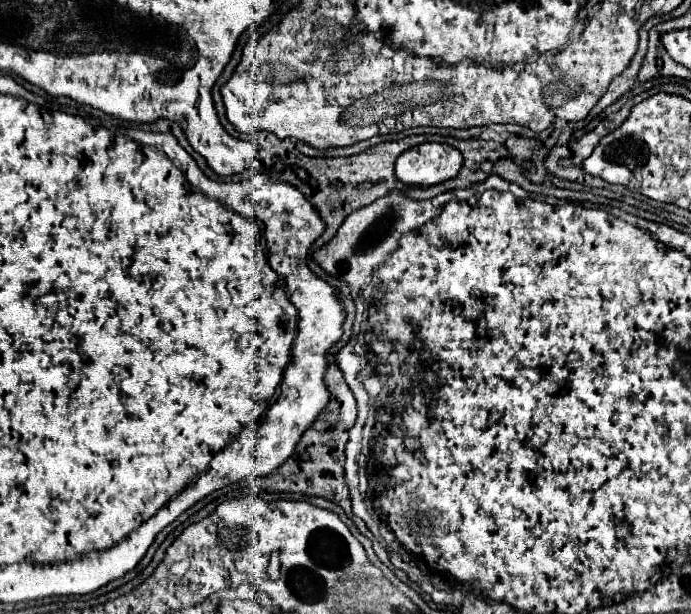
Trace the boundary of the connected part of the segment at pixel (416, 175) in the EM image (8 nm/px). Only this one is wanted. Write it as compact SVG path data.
M419 144L395 162L395 176L405 184L431 186L445 182L463 168L463 154L449 144Z

